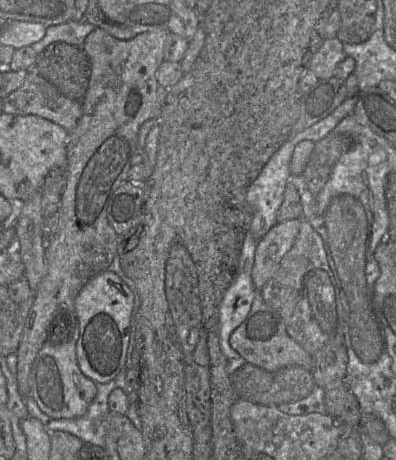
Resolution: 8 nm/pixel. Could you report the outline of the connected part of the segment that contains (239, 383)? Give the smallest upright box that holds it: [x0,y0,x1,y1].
[231,363,315,406]

